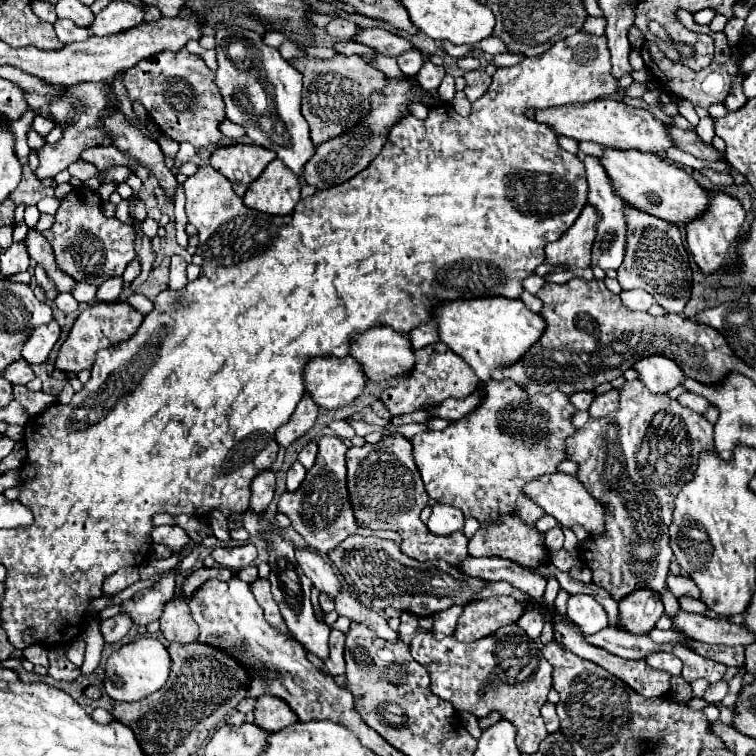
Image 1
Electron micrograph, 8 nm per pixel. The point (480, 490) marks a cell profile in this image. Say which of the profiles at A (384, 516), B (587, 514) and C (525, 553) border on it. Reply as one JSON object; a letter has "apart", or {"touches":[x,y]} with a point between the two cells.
{"A":{"touches":[417,469]},"B":{"touches":[533,499]},"C":{"touches":[499,520]}}

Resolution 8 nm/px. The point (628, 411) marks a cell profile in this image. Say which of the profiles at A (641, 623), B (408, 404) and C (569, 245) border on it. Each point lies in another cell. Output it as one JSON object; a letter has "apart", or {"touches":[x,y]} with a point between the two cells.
{"A":{"touches":[637,589]},"B":"apart","C":"apart"}

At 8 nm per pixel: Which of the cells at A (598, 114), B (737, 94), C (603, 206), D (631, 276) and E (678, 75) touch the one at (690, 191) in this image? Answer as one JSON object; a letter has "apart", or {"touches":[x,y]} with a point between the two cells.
{"A":{"touches":[637,150]},"B":"apart","C":{"touches":[611,180]},"D":{"touches":[649,213]},"E":"apart"}

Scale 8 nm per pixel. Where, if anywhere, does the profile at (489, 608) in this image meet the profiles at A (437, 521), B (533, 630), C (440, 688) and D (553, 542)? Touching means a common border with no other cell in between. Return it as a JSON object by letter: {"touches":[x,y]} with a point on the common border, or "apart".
{"A":"apart","B":{"touches":[520,616]},"C":{"touches":[472,641]},"D":"apart"}

